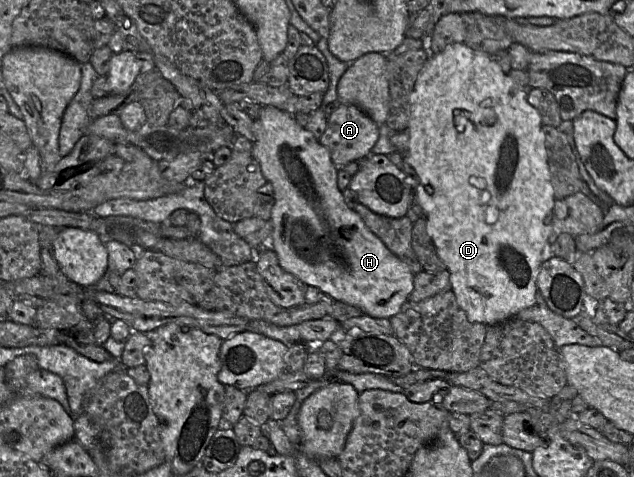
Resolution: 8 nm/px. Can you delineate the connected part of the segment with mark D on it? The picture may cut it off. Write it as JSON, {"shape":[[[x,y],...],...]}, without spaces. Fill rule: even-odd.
{"shape":[[[452,44],[447,46],[439,53],[432,54],[428,61],[425,63],[421,69],[417,80],[415,82],[414,88],[410,95],[410,115],[409,115],[409,125],[407,132],[409,134],[409,145],[406,153],[401,153],[408,156],[408,164],[414,170],[415,187],[414,194],[417,197],[418,203],[424,210],[426,215],[426,231],[431,237],[438,256],[444,262],[446,270],[450,274],[450,289],[455,294],[460,308],[466,313],[467,318],[471,322],[481,323],[487,326],[493,326],[500,322],[506,321],[510,318],[516,317],[516,315],[523,309],[532,306],[535,303],[536,296],[538,293],[537,287],[537,277],[544,261],[553,256],[551,245],[552,243],[561,235],[563,232],[556,234],[552,225],[553,220],[553,208],[556,201],[554,188],[551,182],[551,175],[549,171],[548,156],[545,146],[545,135],[543,132],[543,122],[539,112],[527,101],[527,88],[517,84],[508,74],[506,74],[501,66],[493,60],[487,53],[482,51],[476,51],[470,47],[463,44]]]}

